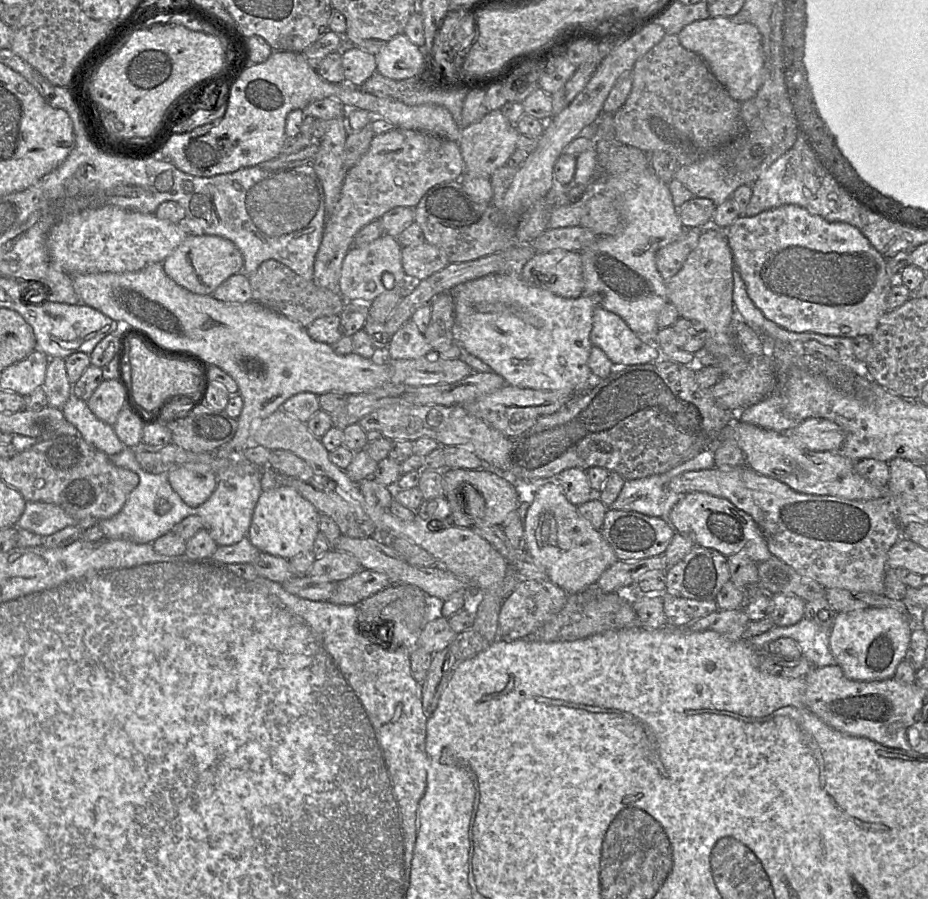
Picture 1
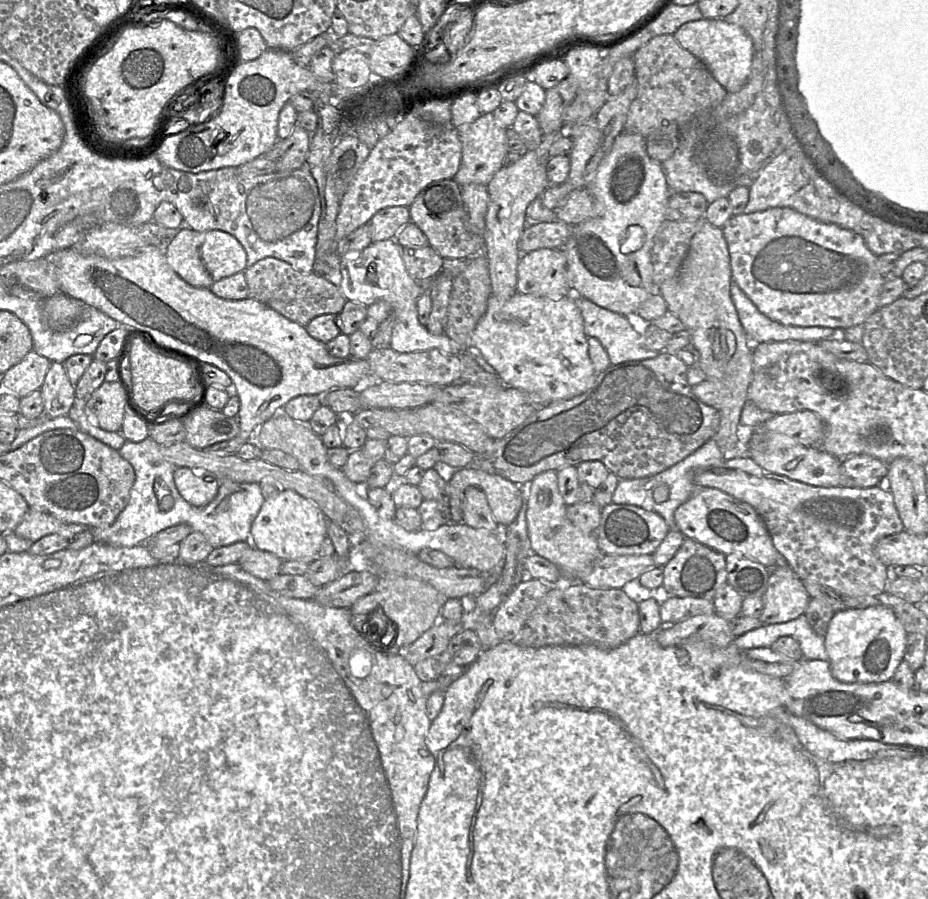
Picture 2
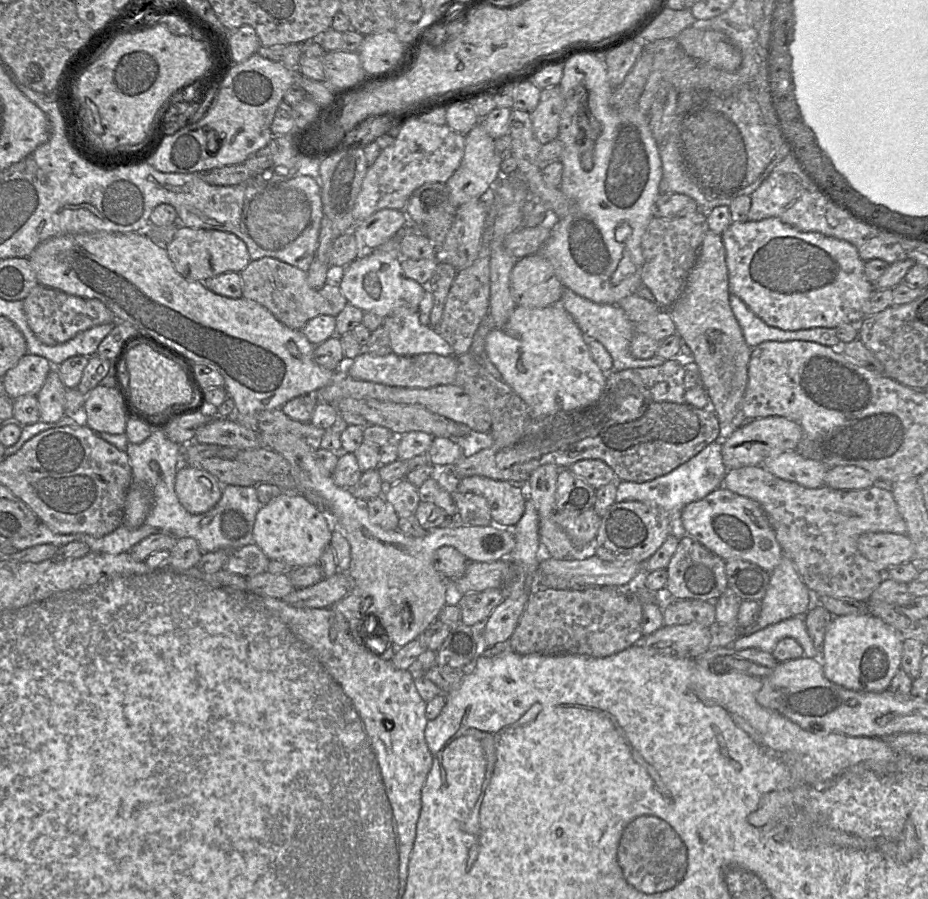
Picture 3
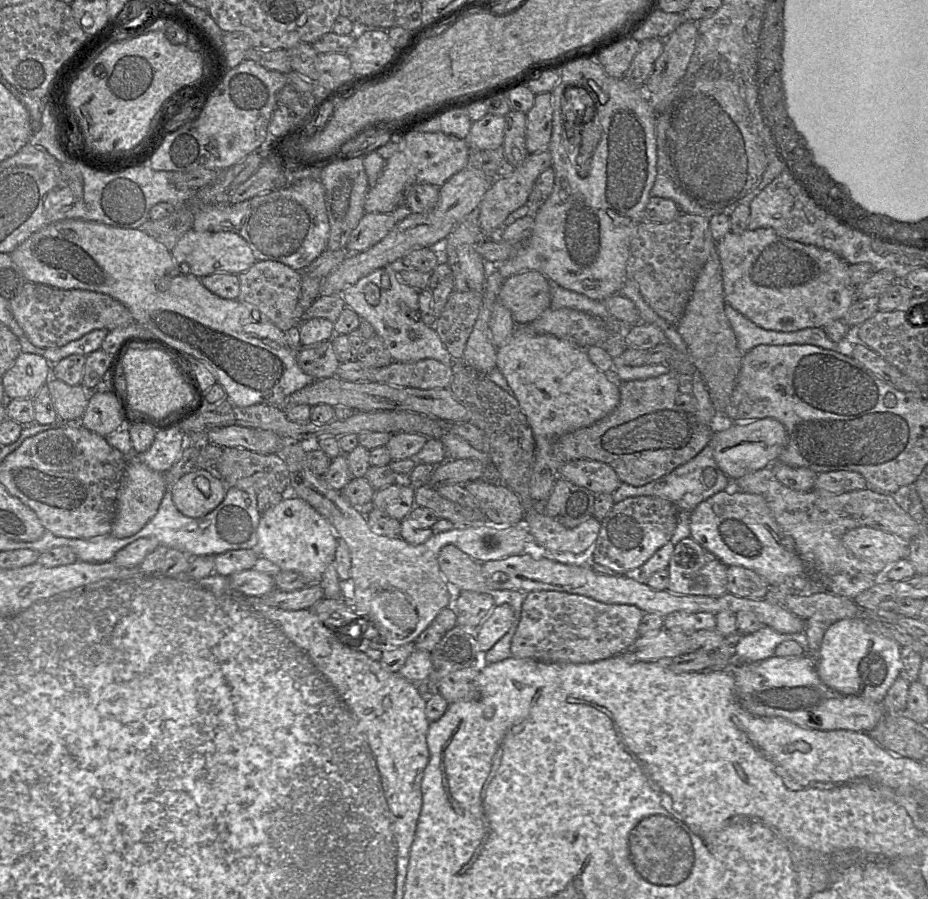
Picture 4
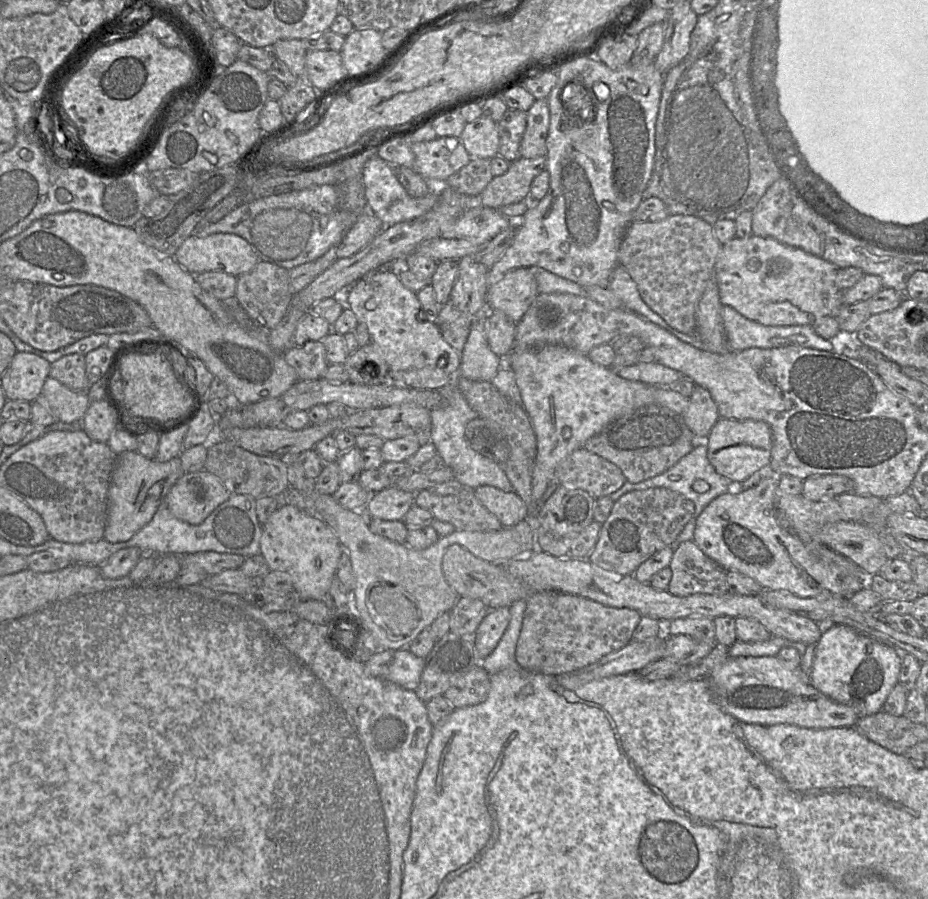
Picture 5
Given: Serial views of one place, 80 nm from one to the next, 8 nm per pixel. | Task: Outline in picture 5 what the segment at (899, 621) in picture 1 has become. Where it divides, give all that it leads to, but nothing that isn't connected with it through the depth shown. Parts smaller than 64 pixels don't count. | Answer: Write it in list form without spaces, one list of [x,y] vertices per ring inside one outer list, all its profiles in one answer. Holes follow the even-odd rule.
[[[844,624],[822,627],[809,673],[811,685],[832,700],[853,707],[860,717],[882,711],[884,702],[898,683],[901,653]]]

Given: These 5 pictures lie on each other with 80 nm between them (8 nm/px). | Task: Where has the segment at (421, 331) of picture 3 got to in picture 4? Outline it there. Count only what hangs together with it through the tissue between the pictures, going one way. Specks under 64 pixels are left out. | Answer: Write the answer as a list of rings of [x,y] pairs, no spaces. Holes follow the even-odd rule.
[[[398,264],[379,268],[343,290],[347,307],[352,308],[362,320],[368,321],[389,350],[393,361],[416,362],[432,358],[448,367],[454,358],[449,353],[434,327],[421,320],[419,290],[398,280]]]

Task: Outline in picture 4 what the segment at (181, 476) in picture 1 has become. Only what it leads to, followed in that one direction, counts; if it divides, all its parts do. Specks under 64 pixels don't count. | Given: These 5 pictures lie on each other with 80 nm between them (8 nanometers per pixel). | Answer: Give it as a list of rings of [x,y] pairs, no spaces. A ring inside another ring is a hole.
[[[196,469],[172,485],[172,499],[177,509],[190,518],[201,518],[224,500],[227,486],[213,471]]]

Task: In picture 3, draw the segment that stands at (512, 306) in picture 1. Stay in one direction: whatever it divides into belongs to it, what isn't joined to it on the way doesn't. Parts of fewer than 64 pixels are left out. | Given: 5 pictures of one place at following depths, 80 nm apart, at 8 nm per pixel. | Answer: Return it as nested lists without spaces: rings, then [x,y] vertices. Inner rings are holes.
[[[558,303],[545,308],[517,305],[501,328],[488,333],[485,357],[524,401],[531,418],[588,407],[599,399],[606,385],[607,373],[593,360],[587,338]]]

